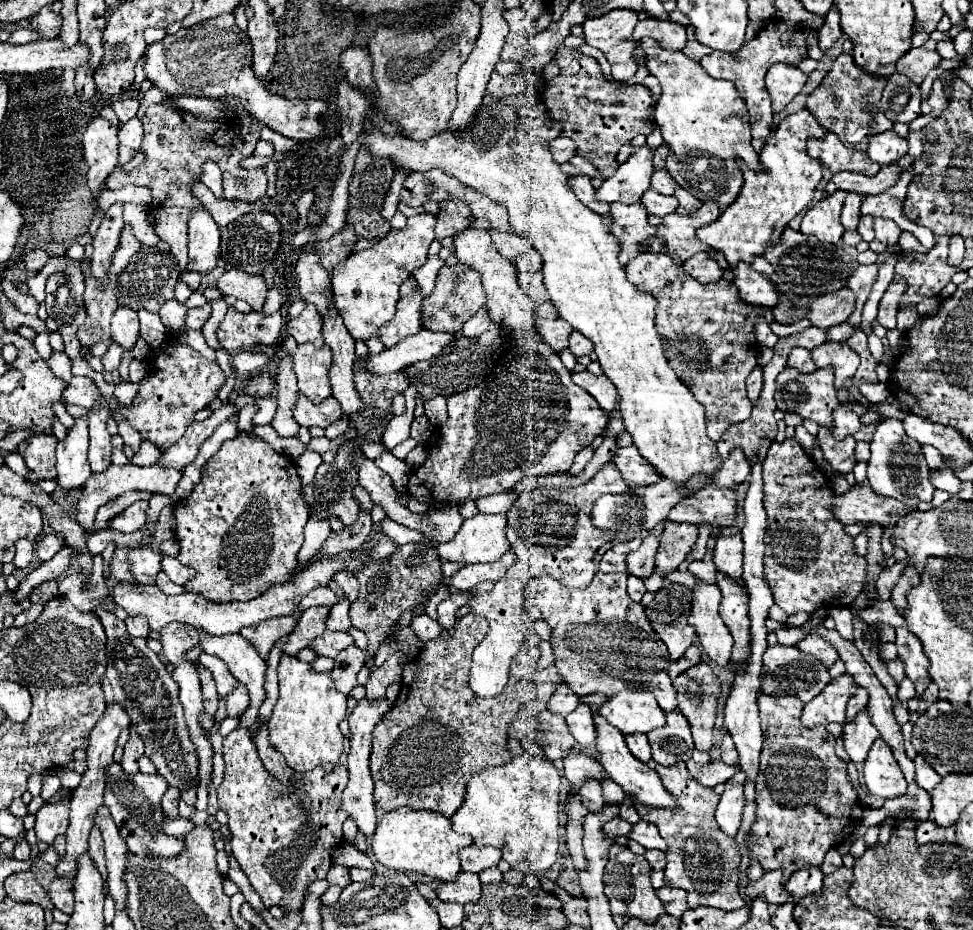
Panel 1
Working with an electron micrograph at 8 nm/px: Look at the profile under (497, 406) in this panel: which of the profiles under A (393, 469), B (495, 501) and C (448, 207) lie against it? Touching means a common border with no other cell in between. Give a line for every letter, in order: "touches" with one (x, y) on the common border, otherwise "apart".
A: touches (407, 481)
B: touches (498, 492)
C: touches (462, 231)

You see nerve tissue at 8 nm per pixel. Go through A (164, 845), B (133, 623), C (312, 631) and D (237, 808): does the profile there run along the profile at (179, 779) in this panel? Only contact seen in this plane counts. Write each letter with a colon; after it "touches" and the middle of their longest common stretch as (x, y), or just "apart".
A: touches (163, 777)
B: touches (132, 633)
C: apart
D: apart

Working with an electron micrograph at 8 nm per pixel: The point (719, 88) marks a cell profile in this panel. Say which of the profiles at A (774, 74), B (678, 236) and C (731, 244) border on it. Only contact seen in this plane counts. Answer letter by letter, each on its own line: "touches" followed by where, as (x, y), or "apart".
A: apart
B: touches (715, 201)
C: touches (742, 176)

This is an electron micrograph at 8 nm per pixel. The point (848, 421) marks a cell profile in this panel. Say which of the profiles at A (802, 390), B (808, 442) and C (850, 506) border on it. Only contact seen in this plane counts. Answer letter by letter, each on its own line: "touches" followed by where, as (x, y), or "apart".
A: touches (831, 415)
B: apart
C: apart

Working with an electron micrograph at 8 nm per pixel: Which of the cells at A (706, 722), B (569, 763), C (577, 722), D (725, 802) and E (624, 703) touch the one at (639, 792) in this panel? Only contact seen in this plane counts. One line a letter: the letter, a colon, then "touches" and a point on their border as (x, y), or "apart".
A: apart
B: touches (600, 765)
C: touches (595, 727)
D: apart
E: touches (610, 723)

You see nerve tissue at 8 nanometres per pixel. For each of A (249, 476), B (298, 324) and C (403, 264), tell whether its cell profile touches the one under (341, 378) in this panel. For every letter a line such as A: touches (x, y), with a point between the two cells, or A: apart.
A: apart
B: touches (322, 331)
C: touches (344, 324)

